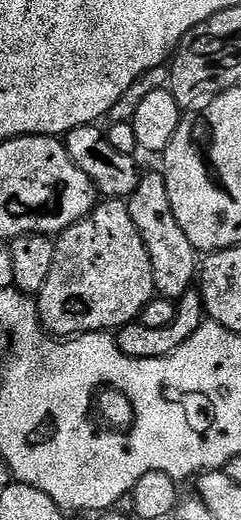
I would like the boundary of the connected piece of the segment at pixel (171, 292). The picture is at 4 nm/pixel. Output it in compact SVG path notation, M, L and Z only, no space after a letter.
M161 171L139 175L136 190L128 197L132 222L136 222L136 230L148 250L148 258L152 262L152 278L155 293L163 300L179 301L185 292L195 287L196 277L200 272L200 253L188 242L188 234L184 234L180 222L176 222L176 214L172 214L172 202L168 202L168 186L165 175Z

